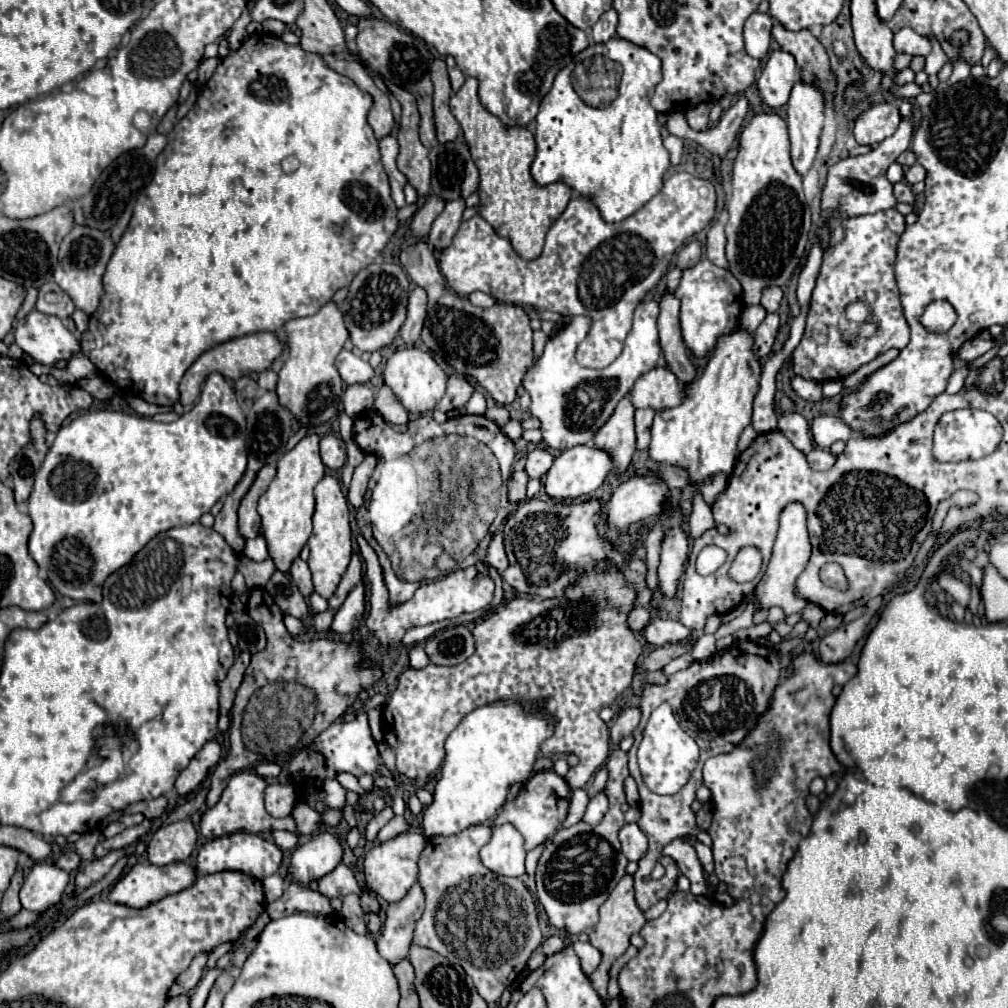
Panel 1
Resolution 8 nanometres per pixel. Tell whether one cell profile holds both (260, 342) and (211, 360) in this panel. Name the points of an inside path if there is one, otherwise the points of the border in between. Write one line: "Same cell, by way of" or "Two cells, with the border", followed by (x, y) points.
Same cell, by way of (213, 364)

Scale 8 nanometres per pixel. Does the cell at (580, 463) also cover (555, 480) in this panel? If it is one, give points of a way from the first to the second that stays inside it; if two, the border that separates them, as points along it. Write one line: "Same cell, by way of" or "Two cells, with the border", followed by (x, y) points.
Same cell, by way of (565, 478)

